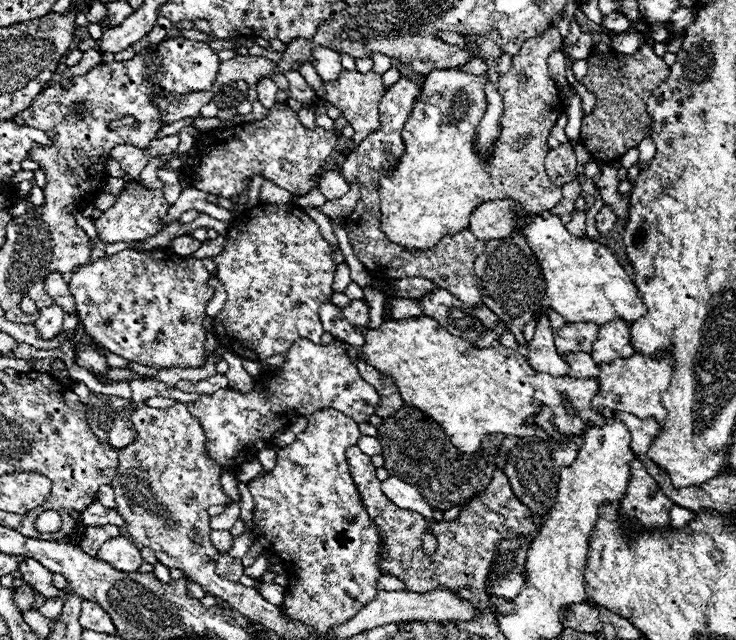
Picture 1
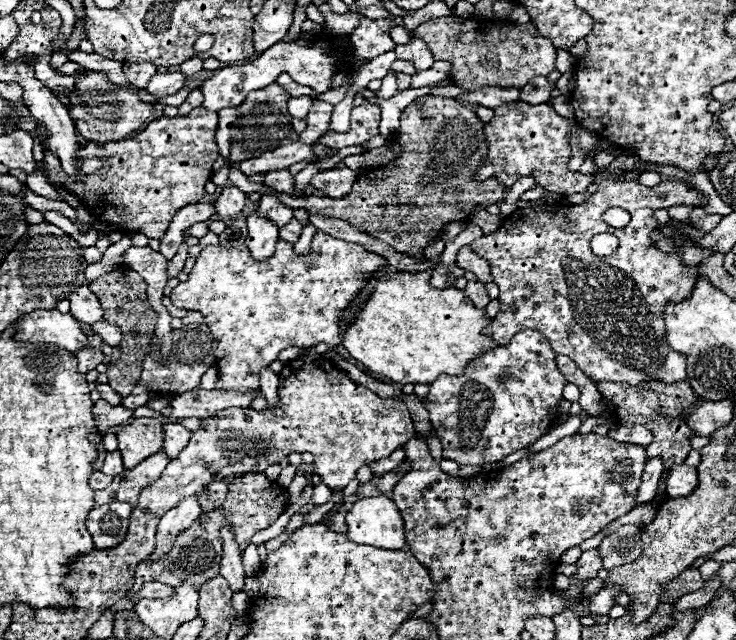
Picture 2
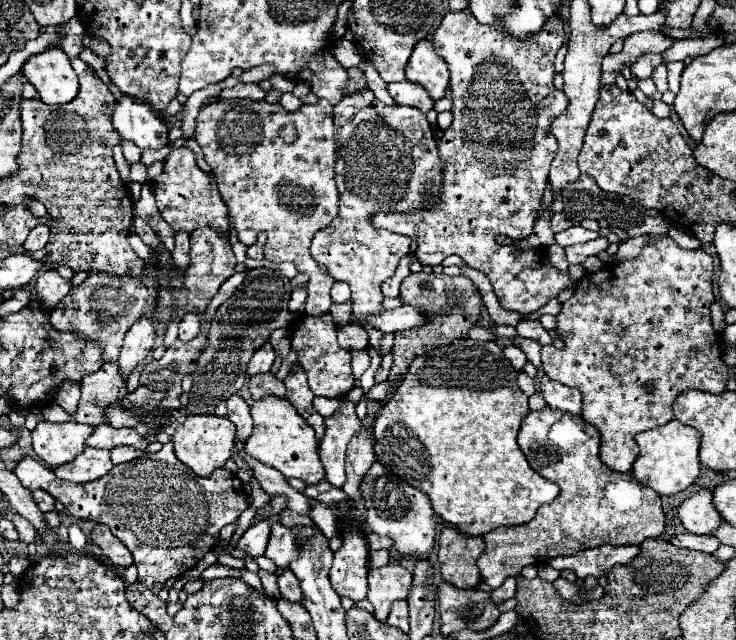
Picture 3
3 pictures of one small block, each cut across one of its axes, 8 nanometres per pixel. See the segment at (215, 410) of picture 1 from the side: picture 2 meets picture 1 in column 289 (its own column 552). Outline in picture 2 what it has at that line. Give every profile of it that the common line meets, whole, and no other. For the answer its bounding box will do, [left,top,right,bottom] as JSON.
[422,330,566,466]

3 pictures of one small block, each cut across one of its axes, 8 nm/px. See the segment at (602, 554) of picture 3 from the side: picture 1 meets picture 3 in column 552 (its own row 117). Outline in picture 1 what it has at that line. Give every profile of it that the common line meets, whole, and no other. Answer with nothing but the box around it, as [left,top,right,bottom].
[548,112,568,148]

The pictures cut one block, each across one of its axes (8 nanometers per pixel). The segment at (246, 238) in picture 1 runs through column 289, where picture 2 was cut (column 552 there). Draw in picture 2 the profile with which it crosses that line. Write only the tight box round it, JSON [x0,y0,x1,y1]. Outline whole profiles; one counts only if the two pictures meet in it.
[472,176,704,386]

